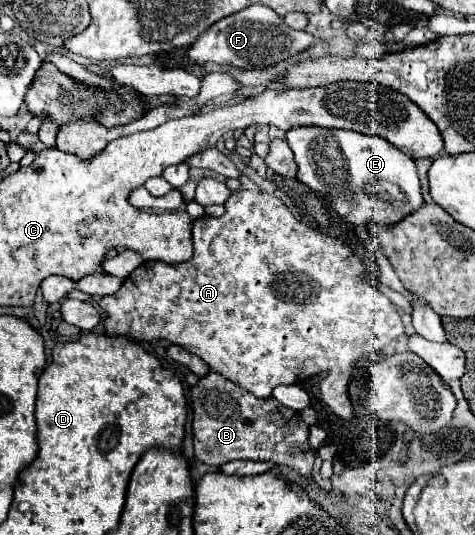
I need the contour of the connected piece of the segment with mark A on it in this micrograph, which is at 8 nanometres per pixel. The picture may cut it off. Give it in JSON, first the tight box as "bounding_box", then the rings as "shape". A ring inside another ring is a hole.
{"bounding_box":[98,189,404,419],"shape":[[[244,189],[234,191],[232,197],[226,201],[226,213],[222,217],[200,217],[200,219],[194,221],[192,231],[194,231],[194,255],[188,261],[178,263],[178,265],[162,263],[162,261],[144,261],[138,269],[134,269],[134,273],[130,273],[124,279],[118,293],[106,295],[106,297],[100,299],[98,305],[106,313],[106,319],[104,319],[106,333],[108,335],[134,337],[136,341],[166,339],[166,341],[170,341],[174,345],[180,345],[186,351],[198,355],[204,363],[208,363],[210,369],[214,369],[214,371],[222,373],[224,377],[236,381],[238,385],[242,385],[244,389],[254,393],[256,397],[270,397],[272,389],[278,387],[278,385],[298,383],[306,377],[324,373],[324,379],[322,379],[322,385],[320,385],[320,393],[324,403],[340,419],[350,419],[352,417],[352,403],[350,403],[350,397],[348,397],[348,381],[350,381],[352,365],[360,357],[364,357],[366,353],[380,351],[382,347],[390,345],[394,339],[398,339],[404,333],[400,313],[390,303],[390,299],[386,295],[382,295],[378,289],[374,289],[366,279],[362,279],[366,269],[360,263],[360,259],[352,253],[352,249],[344,241],[340,241],[336,237],[330,237],[330,235],[326,235],[318,229],[312,229],[312,227],[296,221],[278,197],[274,197],[270,193],[262,193],[262,191],[244,191]]]}

